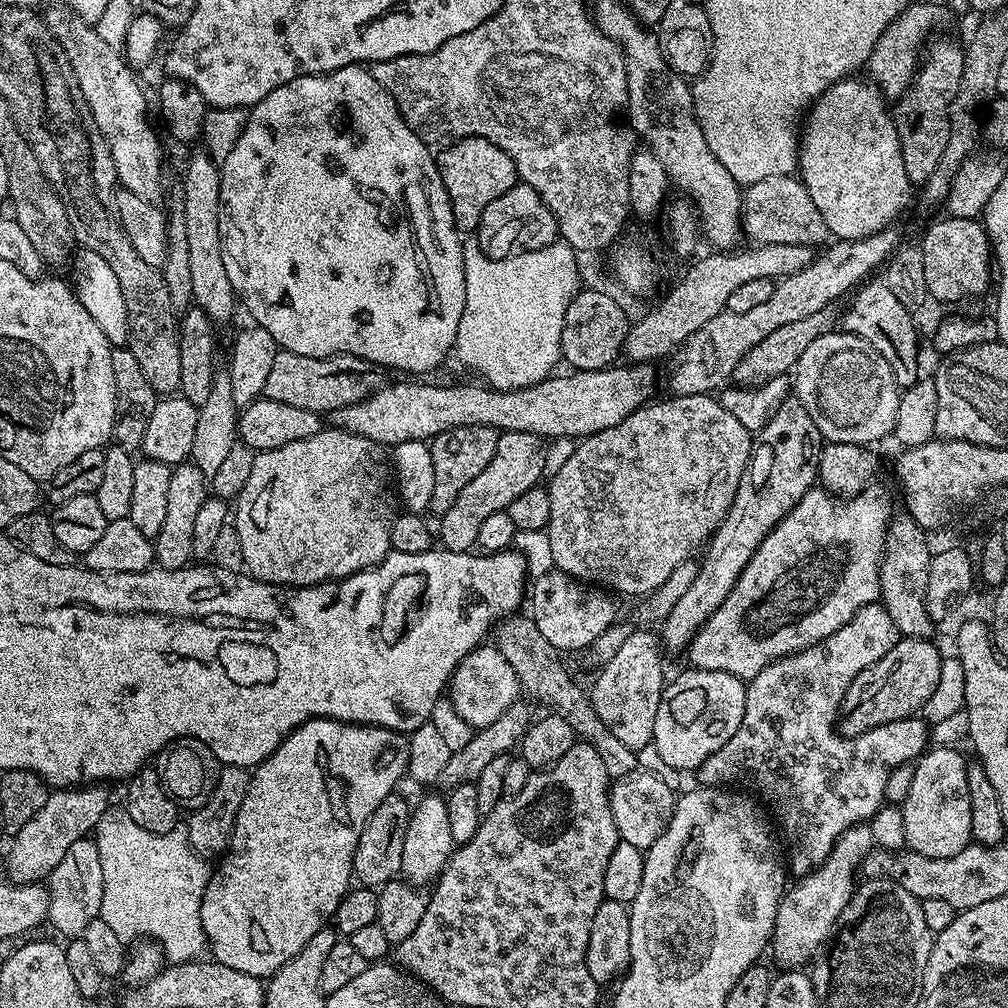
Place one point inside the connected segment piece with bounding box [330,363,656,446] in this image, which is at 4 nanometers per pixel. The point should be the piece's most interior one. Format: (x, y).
(590, 401)

